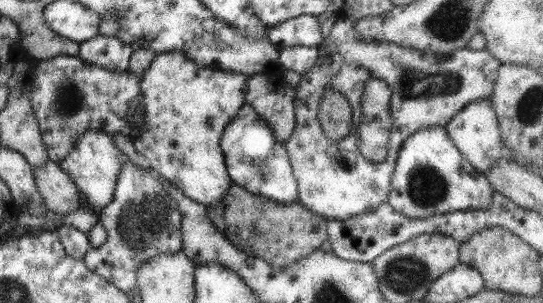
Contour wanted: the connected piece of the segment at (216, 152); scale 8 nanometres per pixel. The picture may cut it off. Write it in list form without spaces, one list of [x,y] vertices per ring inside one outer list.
[[[179,52],[160,53],[152,59],[140,81],[144,131],[132,139],[136,153],[146,158],[149,169],[202,205],[216,204],[231,186],[219,141],[224,128],[242,107],[248,76],[242,73],[198,67]]]

